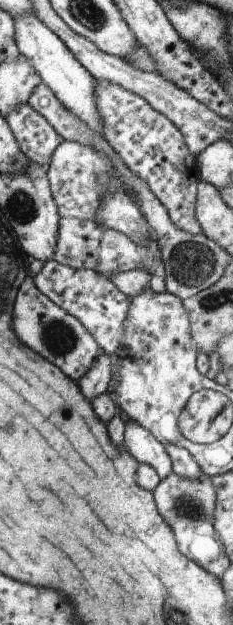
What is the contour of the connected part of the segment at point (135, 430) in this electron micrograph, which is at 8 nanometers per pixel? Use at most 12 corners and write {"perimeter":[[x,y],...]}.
{"perimeter":[[138,422],[125,423],[123,444],[161,479],[172,472],[164,444]]}

